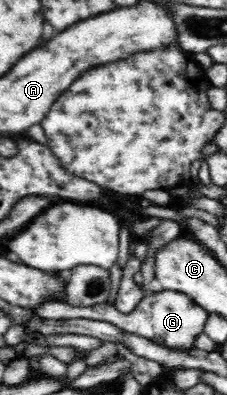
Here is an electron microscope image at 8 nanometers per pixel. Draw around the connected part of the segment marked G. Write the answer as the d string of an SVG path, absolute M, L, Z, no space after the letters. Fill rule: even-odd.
M171 290L154 292L145 296L130 314L118 312L116 307L106 303L106 301L94 306L72 307L60 300L40 305L34 314L40 318L88 318L110 322L126 332L134 333L160 346L178 351L196 349L196 339L205 332L205 324L209 317L206 310L199 307L188 295Z

